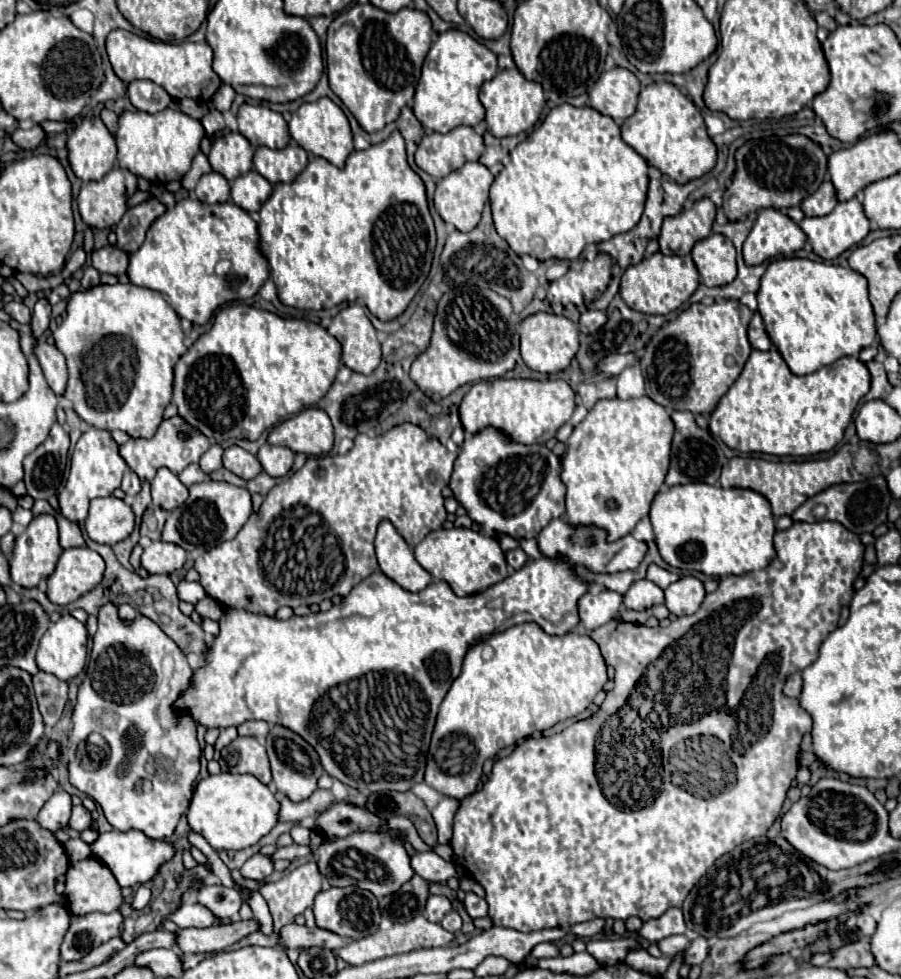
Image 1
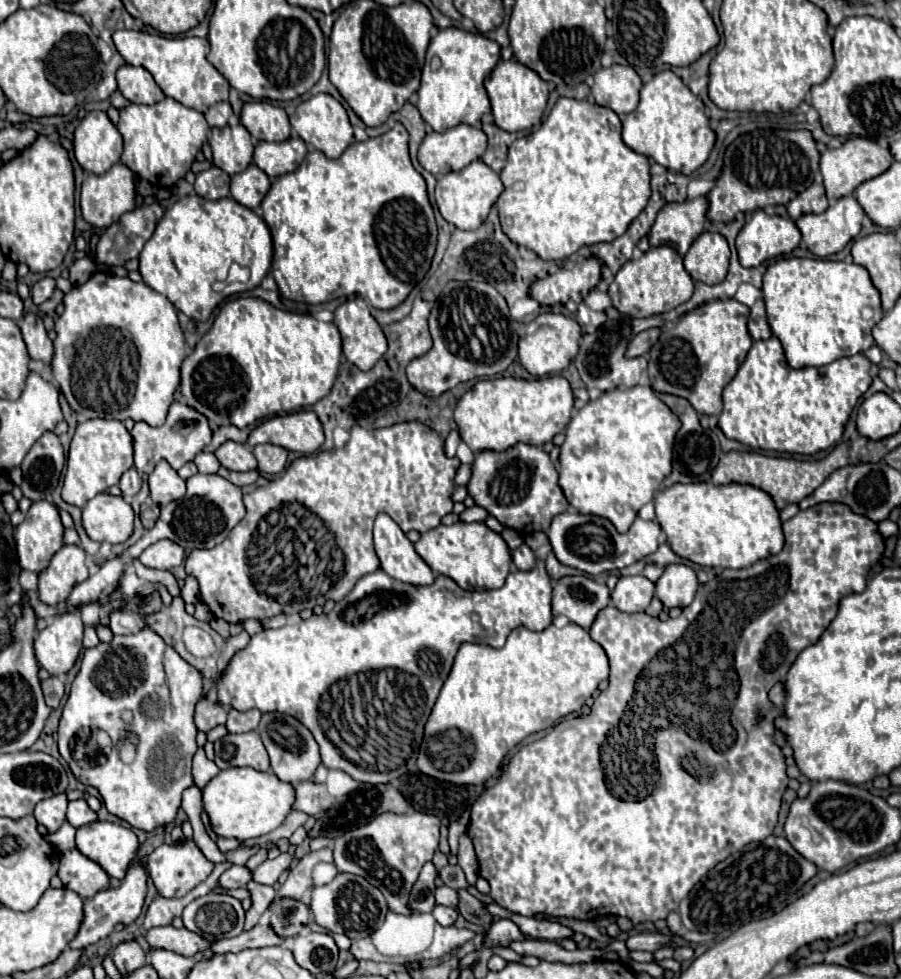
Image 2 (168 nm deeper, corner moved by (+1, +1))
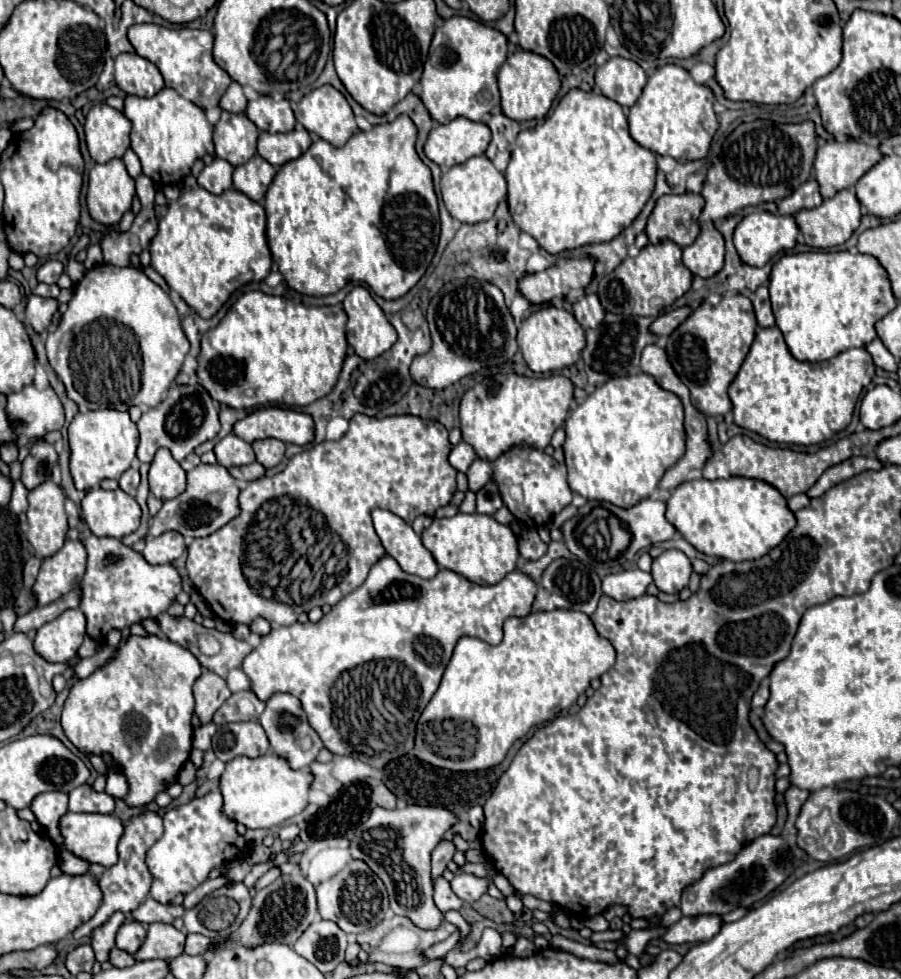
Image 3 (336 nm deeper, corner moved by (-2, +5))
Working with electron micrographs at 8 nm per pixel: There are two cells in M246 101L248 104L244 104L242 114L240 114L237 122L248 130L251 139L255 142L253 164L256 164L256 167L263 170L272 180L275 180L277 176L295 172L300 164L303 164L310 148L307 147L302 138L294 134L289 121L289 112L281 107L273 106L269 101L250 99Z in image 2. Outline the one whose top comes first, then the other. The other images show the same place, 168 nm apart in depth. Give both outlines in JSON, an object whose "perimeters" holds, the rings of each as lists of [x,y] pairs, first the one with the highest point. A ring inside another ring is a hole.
{"perimeters":[[[[246,101],[248,104],[244,104],[237,122],[248,130],[253,142],[284,142],[294,134],[287,110],[273,106],[269,101]]],[[[295,134],[284,142],[257,141],[253,151],[253,164],[275,180],[277,176],[295,172],[309,151],[304,140]]]]}

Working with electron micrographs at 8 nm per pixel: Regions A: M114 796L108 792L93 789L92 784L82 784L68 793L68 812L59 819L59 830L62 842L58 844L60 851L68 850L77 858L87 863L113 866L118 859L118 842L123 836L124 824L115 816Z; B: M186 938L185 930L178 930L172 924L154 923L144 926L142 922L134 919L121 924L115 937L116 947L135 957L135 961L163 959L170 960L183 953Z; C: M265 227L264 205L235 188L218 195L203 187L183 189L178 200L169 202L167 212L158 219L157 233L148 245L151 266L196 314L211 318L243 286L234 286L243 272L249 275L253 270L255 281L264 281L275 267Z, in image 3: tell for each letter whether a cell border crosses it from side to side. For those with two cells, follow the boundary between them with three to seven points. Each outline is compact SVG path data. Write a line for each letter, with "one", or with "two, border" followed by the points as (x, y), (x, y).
A: two, border (68, 811), (91, 812), (113, 814)
B: two, border (147, 926), (144, 939), (138, 949), (132, 954)
C: one

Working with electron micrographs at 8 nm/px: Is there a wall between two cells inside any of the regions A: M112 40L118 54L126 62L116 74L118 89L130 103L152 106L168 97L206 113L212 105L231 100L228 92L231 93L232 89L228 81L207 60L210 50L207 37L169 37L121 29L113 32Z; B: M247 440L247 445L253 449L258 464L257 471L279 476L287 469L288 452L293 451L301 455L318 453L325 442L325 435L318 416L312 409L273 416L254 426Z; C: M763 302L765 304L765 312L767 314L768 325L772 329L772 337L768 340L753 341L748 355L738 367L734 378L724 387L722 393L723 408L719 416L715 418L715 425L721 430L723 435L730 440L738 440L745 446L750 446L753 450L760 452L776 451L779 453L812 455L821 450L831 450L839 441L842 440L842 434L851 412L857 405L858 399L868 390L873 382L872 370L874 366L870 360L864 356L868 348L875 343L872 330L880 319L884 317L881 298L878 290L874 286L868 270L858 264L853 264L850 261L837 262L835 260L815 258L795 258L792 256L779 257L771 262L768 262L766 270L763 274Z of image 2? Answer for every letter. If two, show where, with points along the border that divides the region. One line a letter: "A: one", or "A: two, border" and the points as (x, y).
A: two, border (126, 65), (143, 67), (152, 76), (165, 96)
B: two, border (252, 448), (259, 443), (275, 443), (288, 451)
C: two, border (772, 335), (779, 341), (786, 362), (792, 368), (820, 367), (840, 357), (862, 353)

